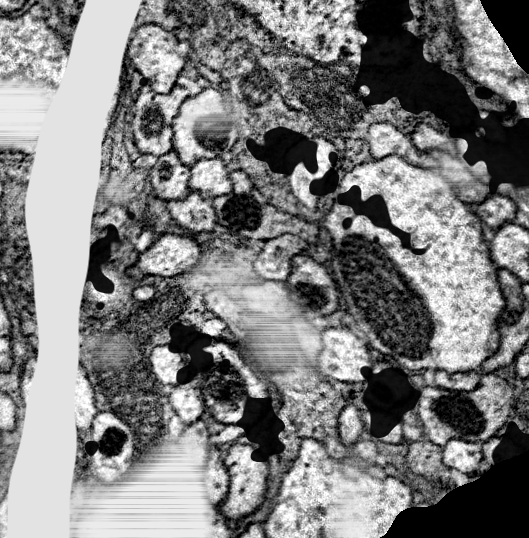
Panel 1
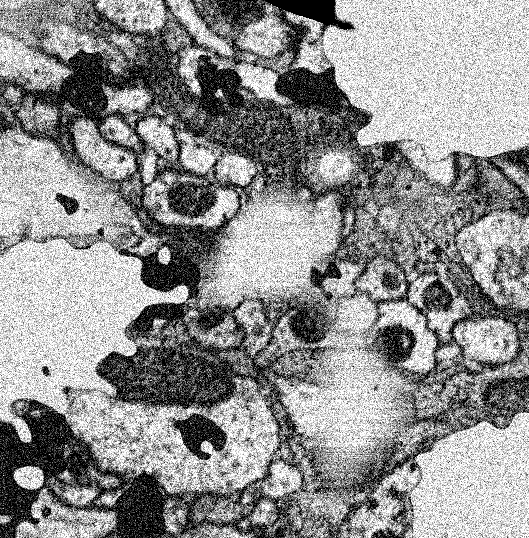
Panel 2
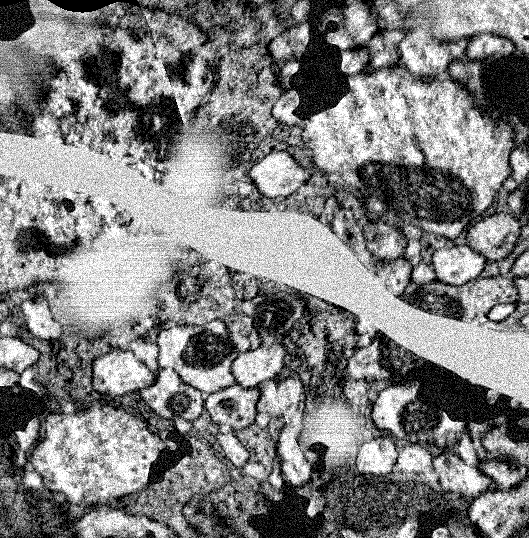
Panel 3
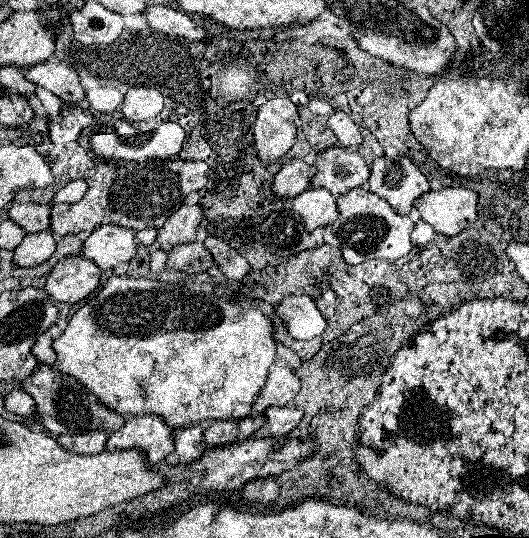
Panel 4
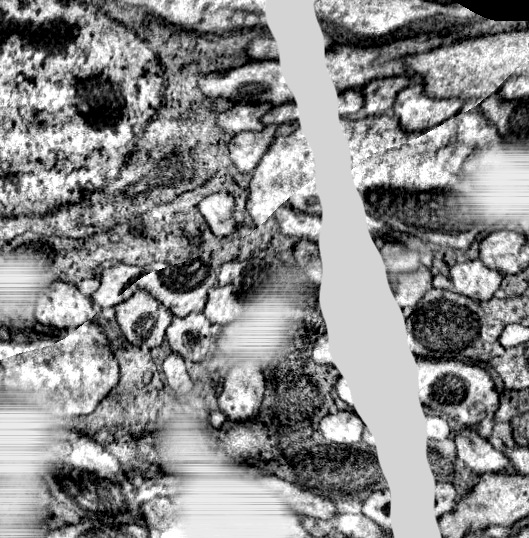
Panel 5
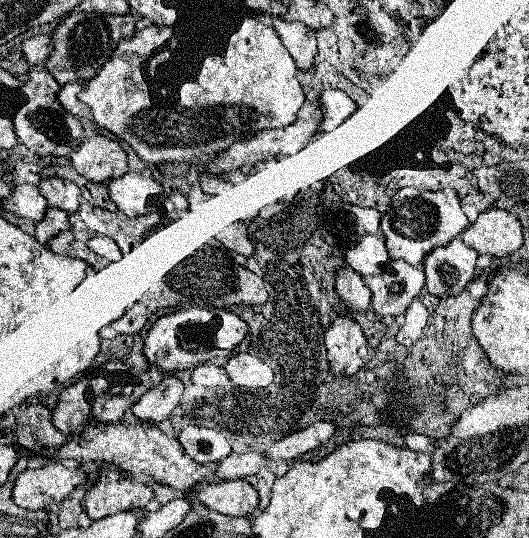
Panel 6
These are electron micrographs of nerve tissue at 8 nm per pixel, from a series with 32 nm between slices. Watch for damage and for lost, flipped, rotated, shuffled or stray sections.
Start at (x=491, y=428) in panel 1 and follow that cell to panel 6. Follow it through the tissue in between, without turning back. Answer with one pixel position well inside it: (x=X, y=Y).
(x=42, y=126)

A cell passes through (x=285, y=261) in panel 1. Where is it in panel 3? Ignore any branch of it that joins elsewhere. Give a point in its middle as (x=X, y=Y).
(x=345, y=228)

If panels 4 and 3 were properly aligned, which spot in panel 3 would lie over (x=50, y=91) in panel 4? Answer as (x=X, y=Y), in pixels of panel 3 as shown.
(x=467, y=468)

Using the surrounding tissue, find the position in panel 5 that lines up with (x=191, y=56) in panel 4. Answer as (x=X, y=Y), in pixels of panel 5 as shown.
(x=292, y=469)

